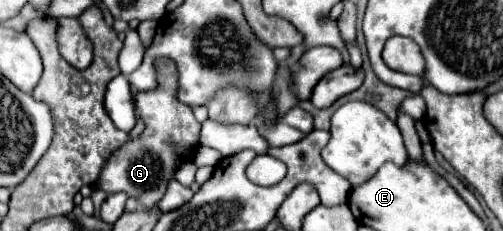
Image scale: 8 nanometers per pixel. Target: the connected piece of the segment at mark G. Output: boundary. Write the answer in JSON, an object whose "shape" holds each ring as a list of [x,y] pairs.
{"shape":[[[158,59],[158,87],[152,91],[144,91],[136,95],[136,103],[140,109],[140,115],[146,123],[146,129],[140,139],[126,141],[104,165],[98,187],[106,193],[126,191],[132,197],[138,197],[140,203],[150,209],[154,207],[166,191],[168,181],[174,175],[176,165],[182,159],[190,159],[194,149],[198,147],[198,133],[200,123],[196,121],[192,109],[176,99],[178,91],[178,67],[176,63],[170,63],[170,59]]]}

